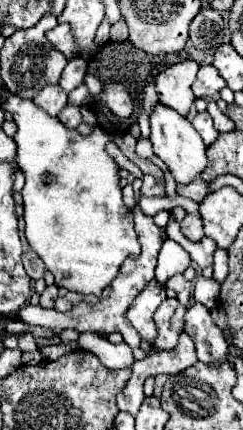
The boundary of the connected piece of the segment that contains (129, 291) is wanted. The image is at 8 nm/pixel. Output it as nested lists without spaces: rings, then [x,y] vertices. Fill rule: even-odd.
[[[133,208],[133,214],[135,214],[135,230],[137,230],[137,238],[139,238],[139,244],[141,244],[141,254],[139,258],[129,258],[125,260],[125,264],[121,266],[121,272],[117,274],[117,278],[113,280],[113,284],[109,284],[105,288],[105,292],[101,296],[85,296],[85,300],[81,300],[81,304],[75,304],[73,310],[69,312],[57,312],[57,310],[45,310],[45,308],[39,308],[39,306],[23,306],[21,312],[19,312],[19,320],[23,324],[27,324],[27,328],[23,330],[23,334],[31,334],[31,328],[35,326],[41,326],[41,328],[47,328],[51,330],[53,334],[61,334],[63,330],[71,328],[71,330],[77,330],[77,332],[97,332],[101,336],[107,336],[111,332],[121,332],[123,334],[123,340],[131,346],[131,348],[139,348],[139,336],[137,336],[137,330],[129,324],[129,320],[125,318],[125,312],[129,310],[129,306],[133,304],[133,300],[137,298],[137,294],[147,286],[147,282],[151,278],[155,278],[155,264],[157,264],[157,254],[161,250],[161,244],[163,244],[163,228],[155,226],[153,218],[145,216],[139,208]]]

